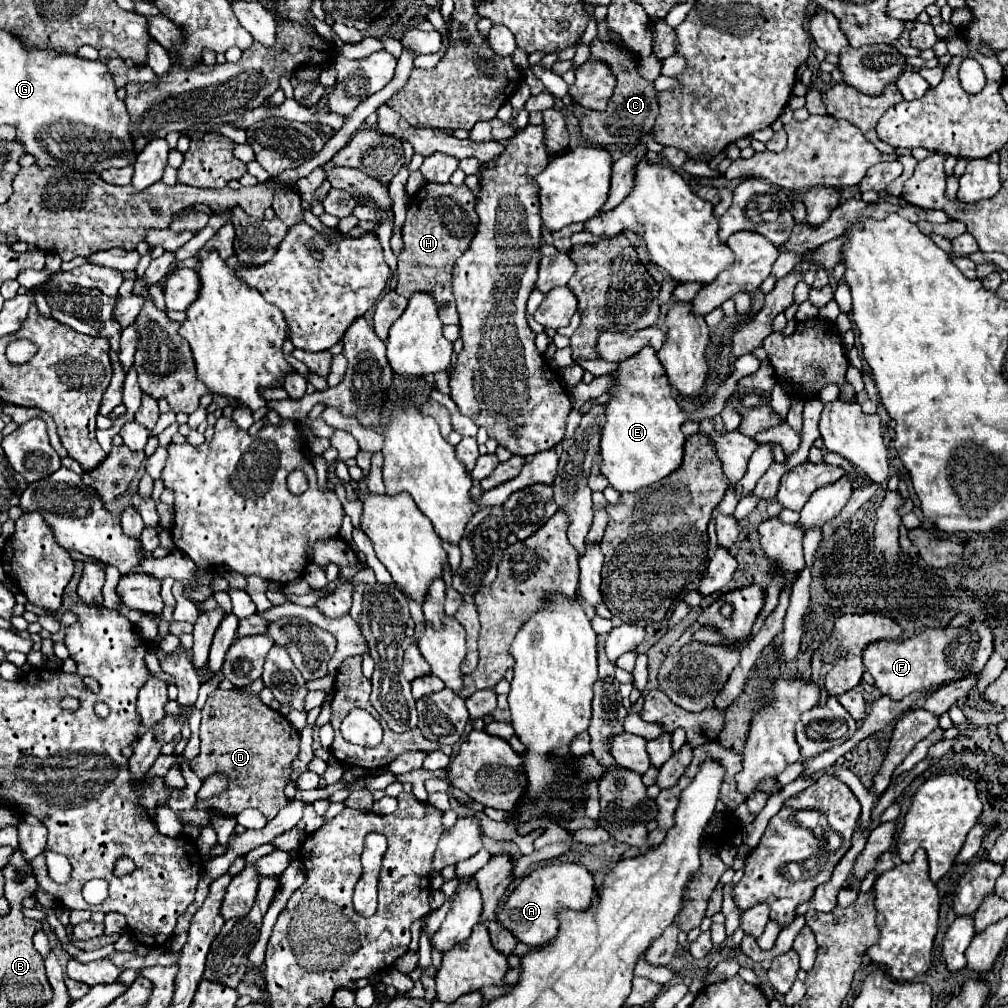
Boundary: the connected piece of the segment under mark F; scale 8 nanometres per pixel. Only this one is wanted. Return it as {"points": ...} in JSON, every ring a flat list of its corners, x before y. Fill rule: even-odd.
{"points":[[968,622,958,628,926,628,908,640,870,642,864,648,864,666,874,676,876,688,882,694,900,700,910,692,980,672,992,654,992,640,992,630,986,622]]}

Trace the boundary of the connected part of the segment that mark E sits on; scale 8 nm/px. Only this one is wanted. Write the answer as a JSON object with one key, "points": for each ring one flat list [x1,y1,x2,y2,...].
{"points":[[650,346,622,360,618,370,614,370,614,380,616,386,608,390,610,400,604,410,606,424,600,436,600,472,618,492,636,492,642,486,666,478,682,464,686,436,680,426,686,420,686,414,676,404,666,380,666,370,658,360,656,350]]}

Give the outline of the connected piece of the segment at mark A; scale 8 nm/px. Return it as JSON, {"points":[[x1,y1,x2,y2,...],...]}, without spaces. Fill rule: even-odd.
{"points":[[550,862,544,866,538,866,528,876,524,876,518,886,508,896,506,904,496,910,496,920,502,928,512,932,516,940,528,944,528,946,542,946,550,938,556,936,558,930,558,908,574,908,574,910,586,910,596,896,594,878,592,874,582,866,574,862]]}

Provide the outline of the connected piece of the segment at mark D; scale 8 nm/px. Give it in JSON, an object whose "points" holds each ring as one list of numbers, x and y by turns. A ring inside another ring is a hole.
{"points":[[217,688,202,710,200,740,200,754,190,760,190,768,202,782,212,774,222,772,228,776,228,786,224,792,208,800,196,798,196,808,224,816,238,816,246,808,256,808,266,816,266,820,276,818,288,802,284,796,284,784,290,774,290,764,298,756,300,734,294,732,292,736,290,722,280,712,262,704,257,695,243,694,237,688],[242,710,246,720,234,720,236,714,242,714]]}

